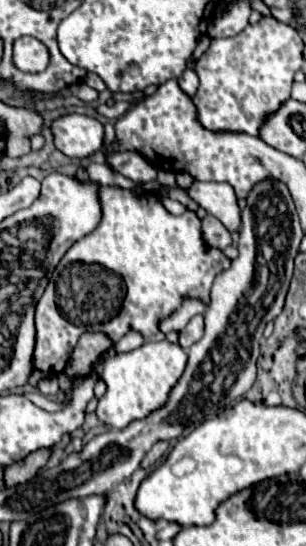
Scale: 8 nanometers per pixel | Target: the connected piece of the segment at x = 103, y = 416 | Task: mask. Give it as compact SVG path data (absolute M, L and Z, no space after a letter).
M145 342L141 348L109 356L103 364L101 378L107 384L105 396L97 404L97 418L113 428L125 428L133 420L141 420L151 412L163 408L169 400L169 392L179 382L183 370L187 366L187 354L179 344L163 342Z

